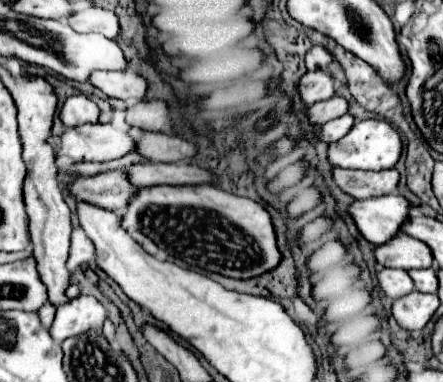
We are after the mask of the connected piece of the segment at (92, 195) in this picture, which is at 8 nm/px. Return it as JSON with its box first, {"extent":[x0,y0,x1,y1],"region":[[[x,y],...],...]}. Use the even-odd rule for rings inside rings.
{"extent":[70,169,138,215],"region":[[[114,169],[96,177],[80,177],[70,185],[70,191],[78,201],[96,203],[122,215],[130,197],[138,193],[138,187],[126,179],[126,169]]]}

